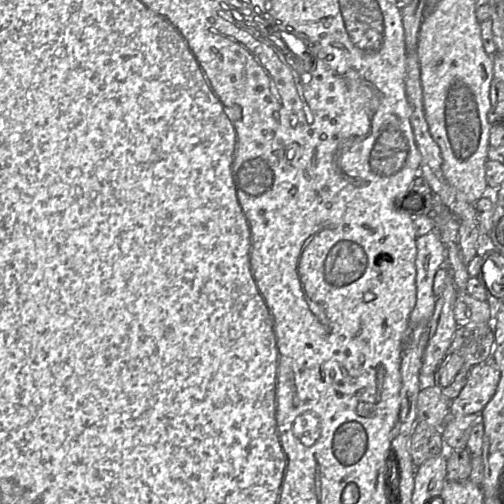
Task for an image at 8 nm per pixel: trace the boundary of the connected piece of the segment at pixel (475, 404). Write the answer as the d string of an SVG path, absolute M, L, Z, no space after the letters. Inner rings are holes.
M491 361L473 366L465 386L450 402L450 417L481 412L493 397L499 380L500 371Z

